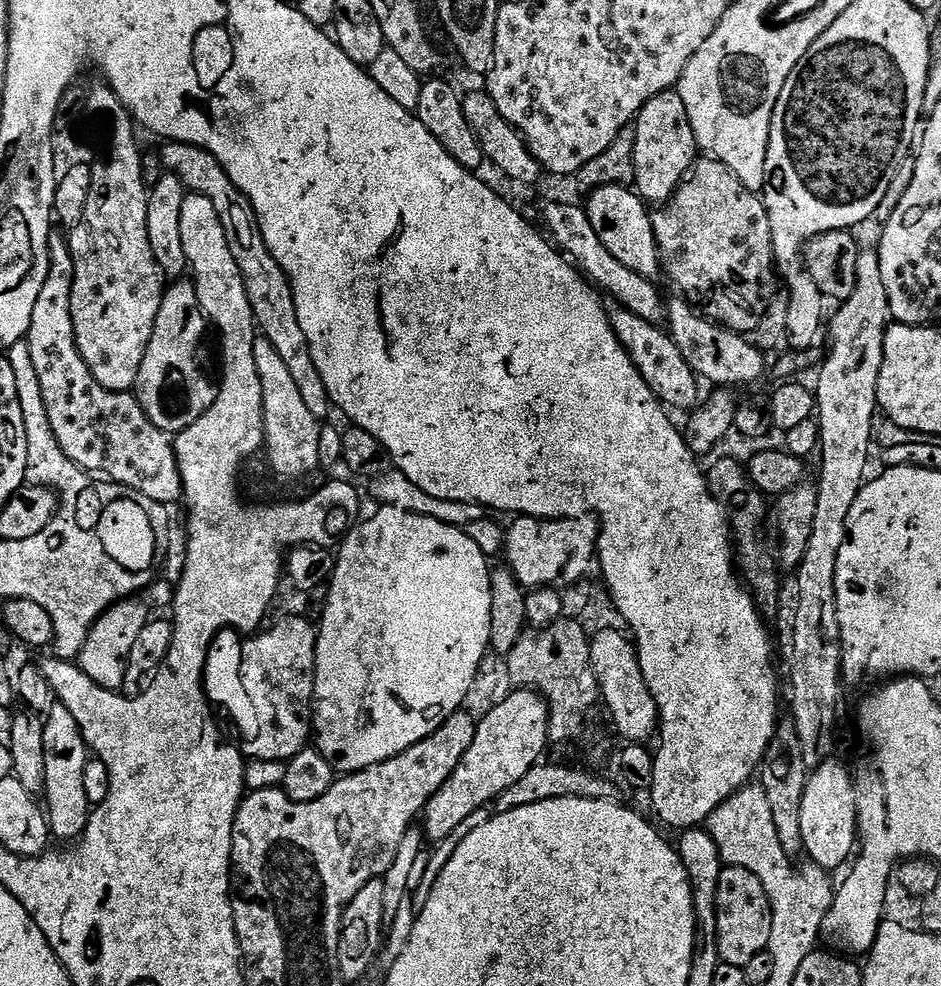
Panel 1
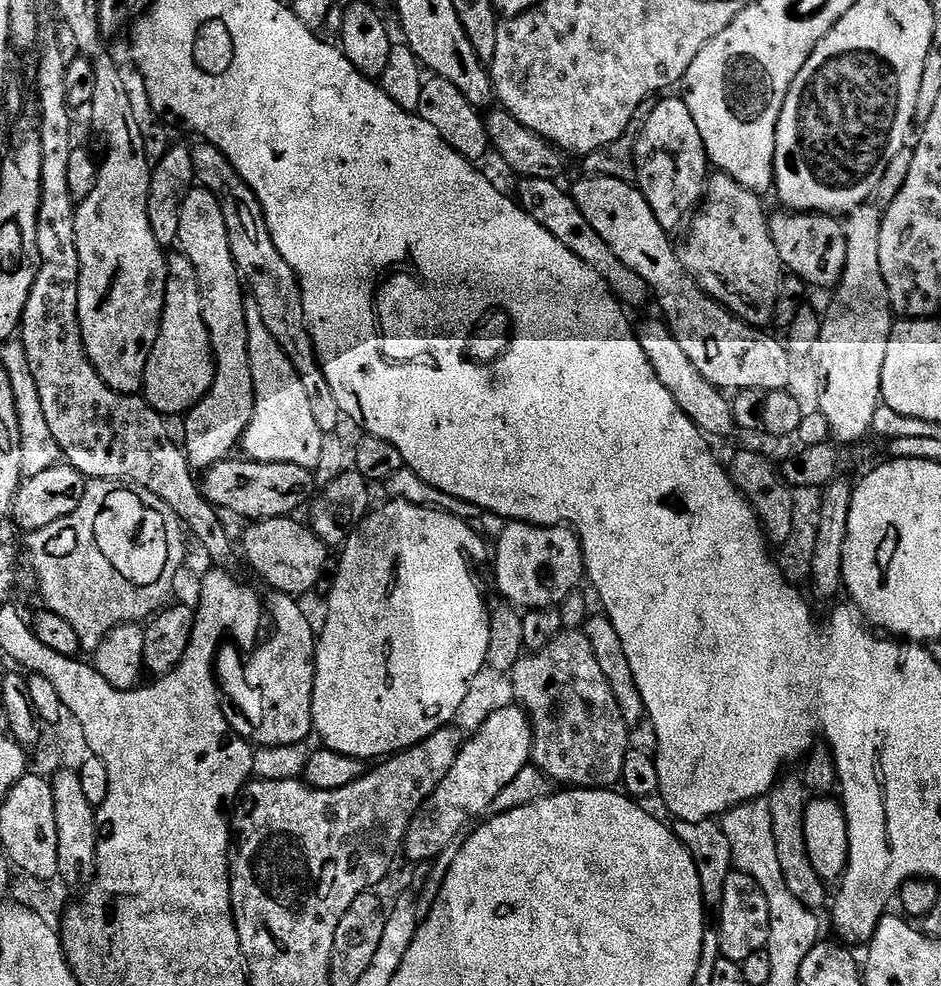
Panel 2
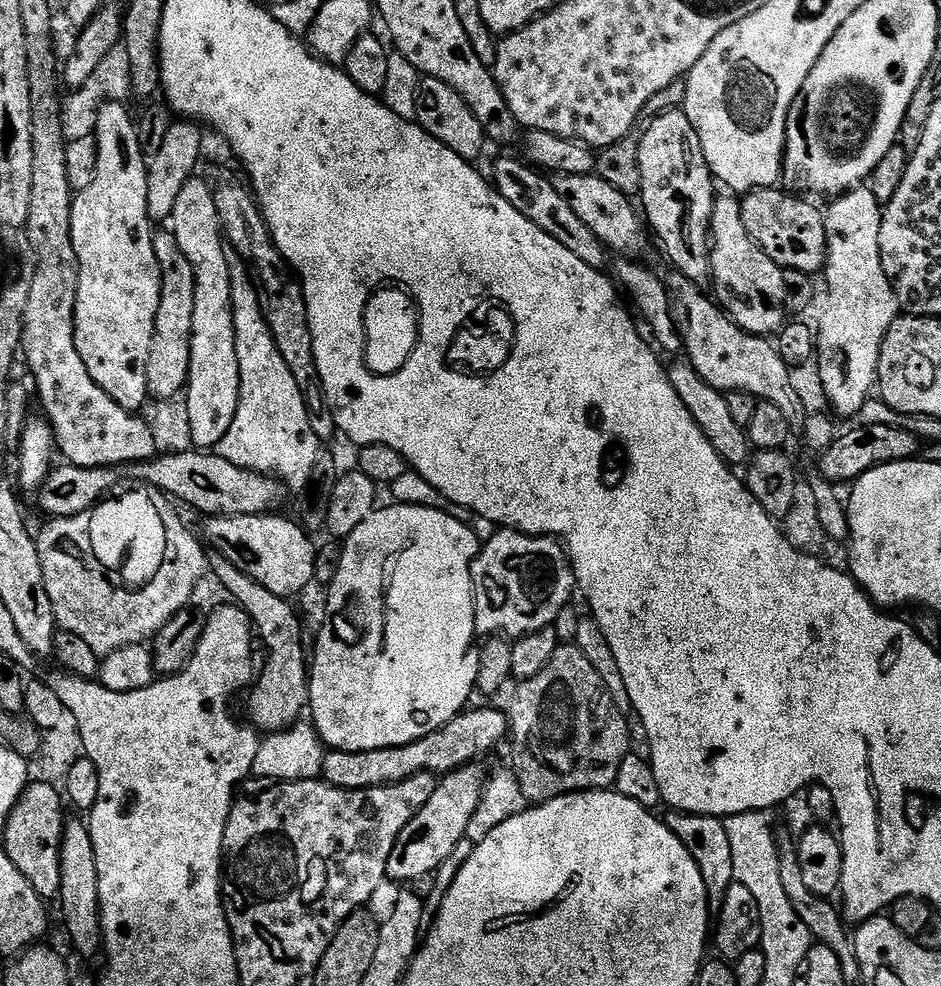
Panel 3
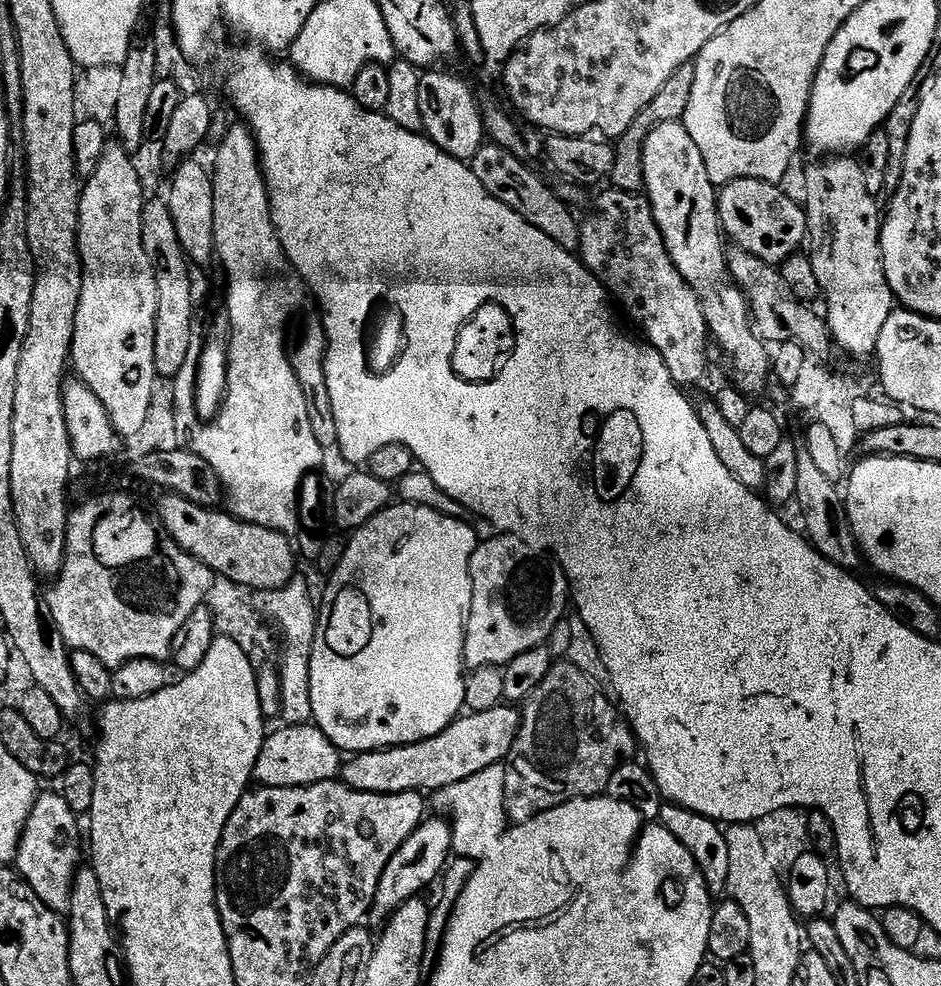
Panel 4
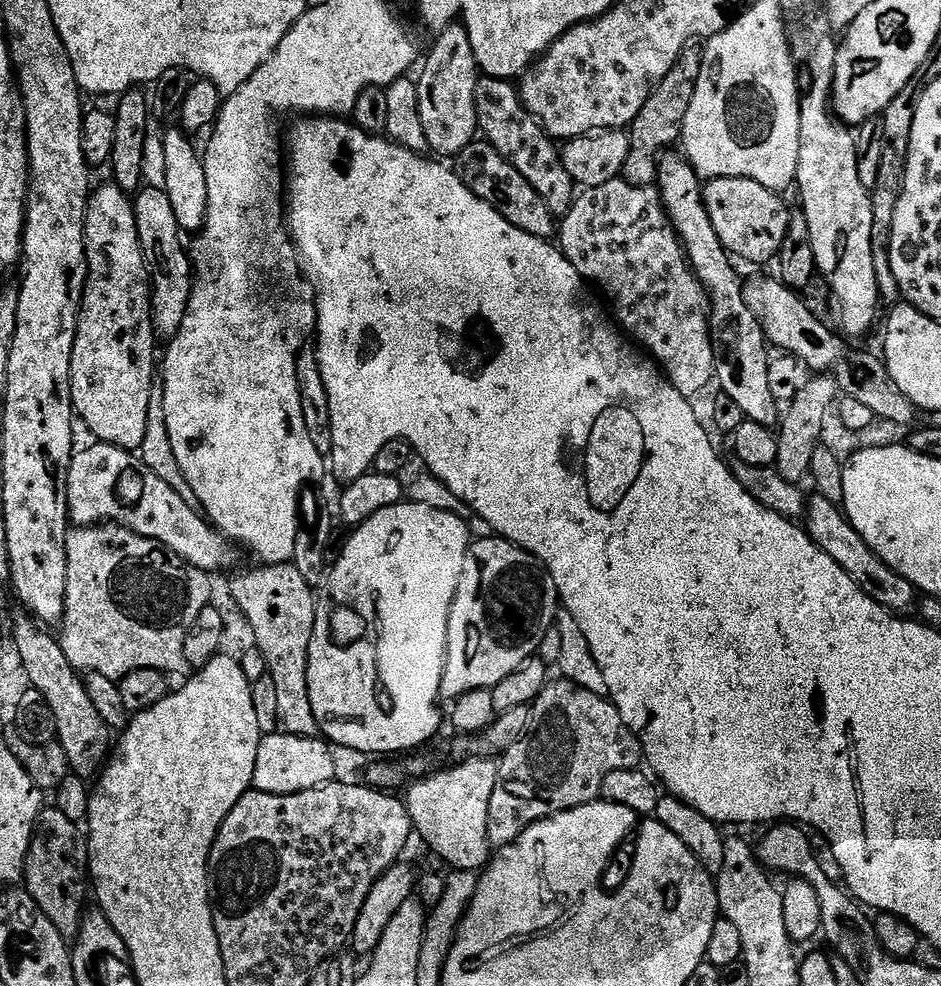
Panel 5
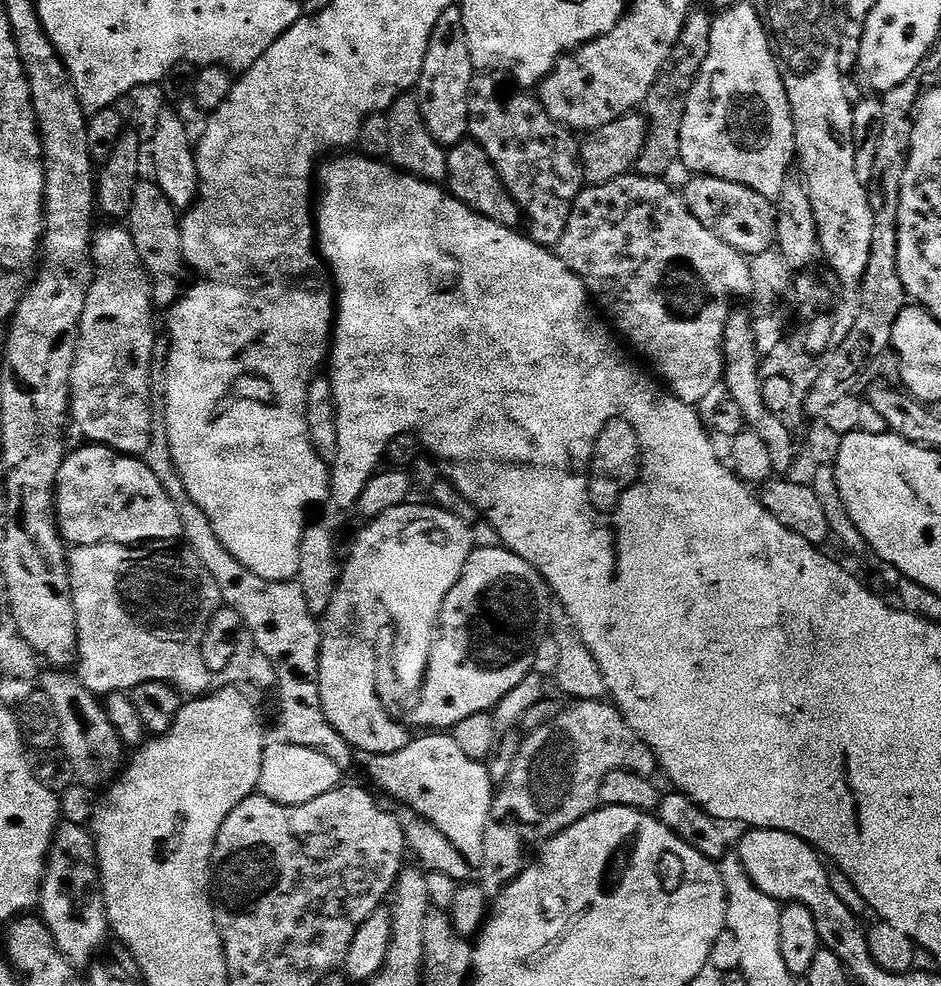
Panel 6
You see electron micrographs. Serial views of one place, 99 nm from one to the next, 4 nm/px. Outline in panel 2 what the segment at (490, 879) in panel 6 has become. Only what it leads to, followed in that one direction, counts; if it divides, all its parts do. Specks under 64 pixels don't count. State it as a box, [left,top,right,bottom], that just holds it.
[510,630,630,790]

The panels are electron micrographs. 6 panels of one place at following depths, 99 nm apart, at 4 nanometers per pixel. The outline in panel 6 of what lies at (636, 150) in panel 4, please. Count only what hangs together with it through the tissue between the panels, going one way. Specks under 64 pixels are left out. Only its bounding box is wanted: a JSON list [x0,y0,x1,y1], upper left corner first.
[634,10,712,180]

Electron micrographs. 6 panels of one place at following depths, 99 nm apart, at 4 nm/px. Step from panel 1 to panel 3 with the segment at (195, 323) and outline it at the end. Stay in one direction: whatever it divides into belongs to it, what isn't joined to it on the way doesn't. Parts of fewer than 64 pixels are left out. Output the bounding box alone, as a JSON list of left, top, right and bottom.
[146,230,196,402]

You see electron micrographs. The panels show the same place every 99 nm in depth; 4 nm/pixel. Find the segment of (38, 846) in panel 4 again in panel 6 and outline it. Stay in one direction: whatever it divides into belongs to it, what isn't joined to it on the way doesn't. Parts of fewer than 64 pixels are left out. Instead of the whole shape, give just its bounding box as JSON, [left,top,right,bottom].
[38,822,110,970]

